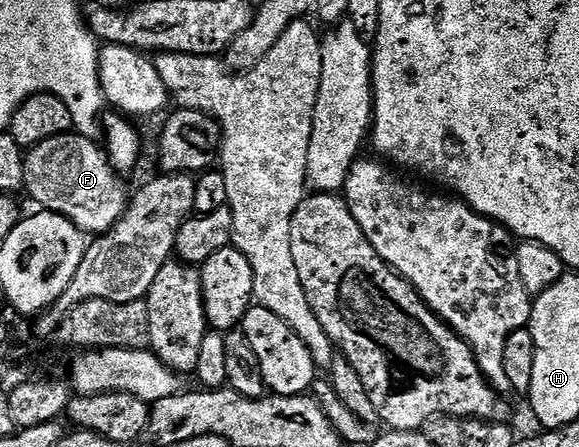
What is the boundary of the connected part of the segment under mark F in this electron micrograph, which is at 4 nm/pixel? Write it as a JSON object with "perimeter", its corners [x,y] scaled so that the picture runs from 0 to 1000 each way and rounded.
{"perimeter":[[[135,295],[121,300],[98,300],[81,306],[52,329],[41,347],[43,403],[40,405],[45,432],[67,452],[66,459],[90,470],[100,479],[111,479],[135,506],[145,521],[161,528],[178,523],[192,515],[219,468],[223,438],[219,430],[206,421],[206,403],[197,371],[183,338],[162,311],[150,309]]]}

